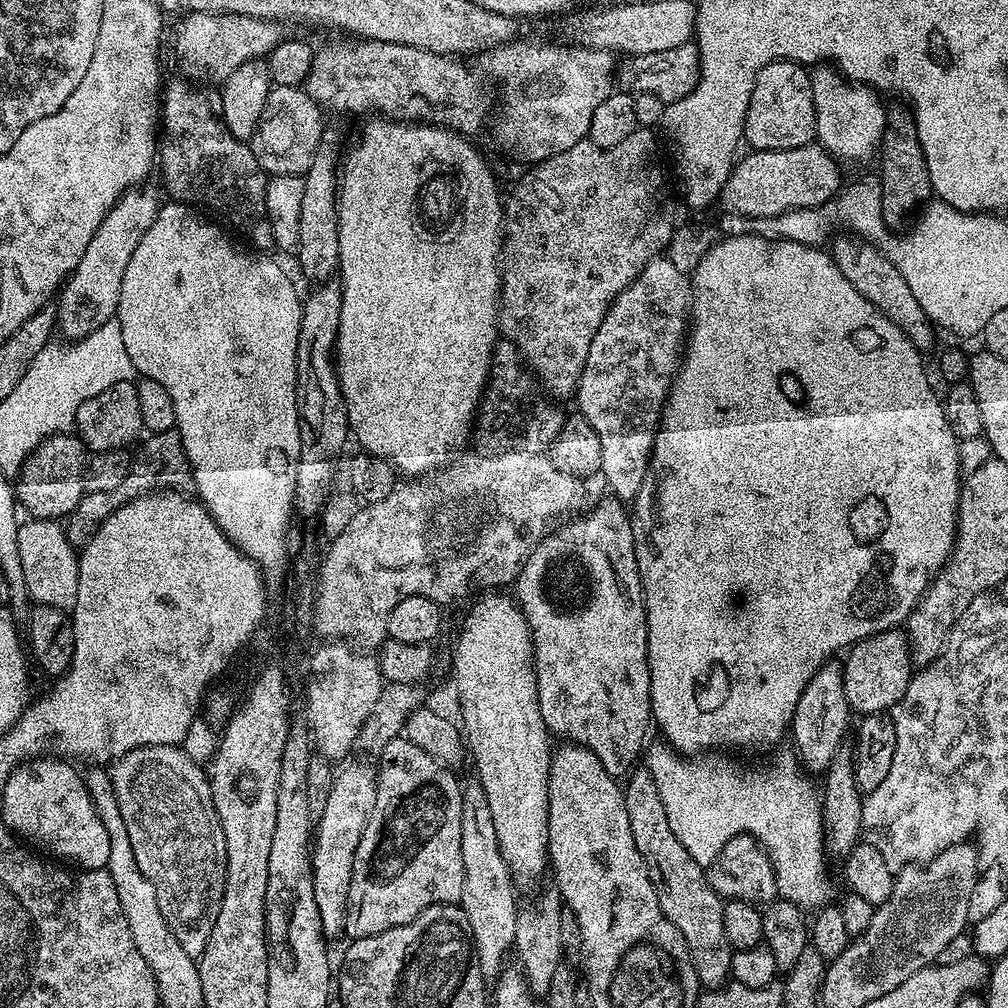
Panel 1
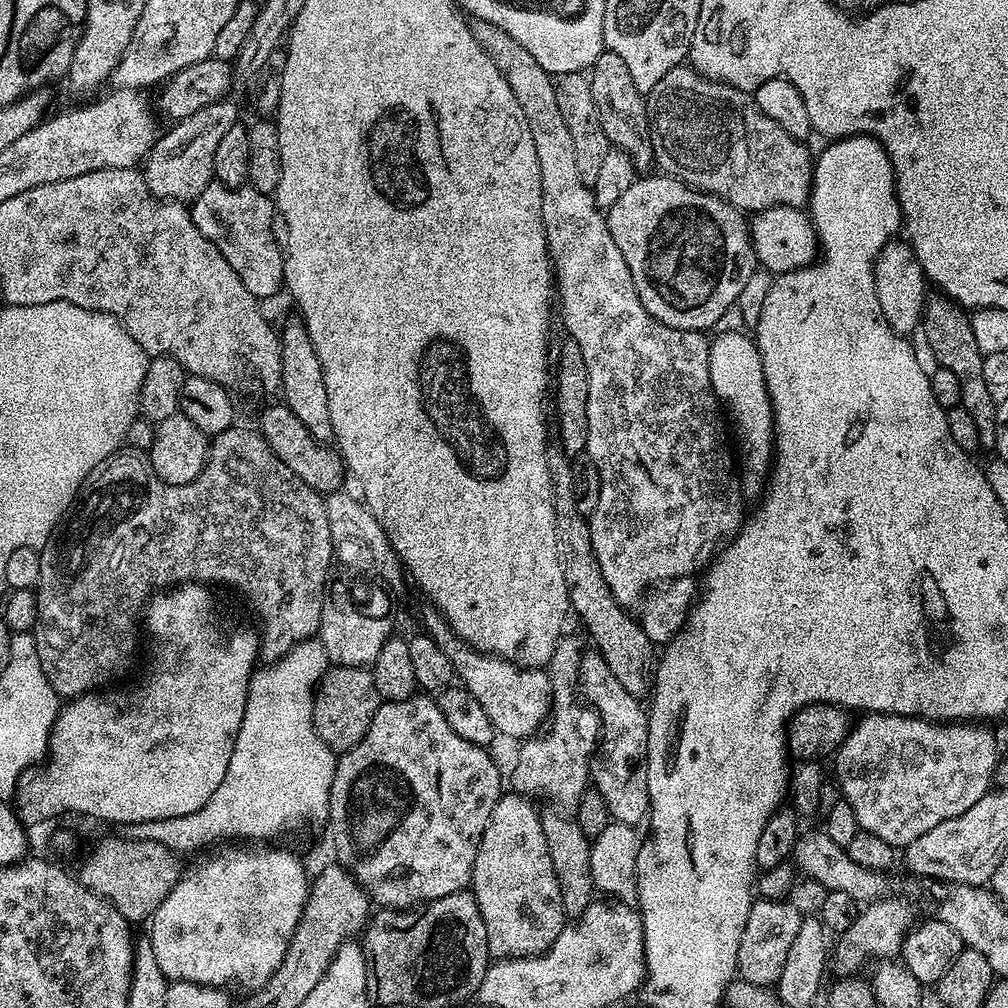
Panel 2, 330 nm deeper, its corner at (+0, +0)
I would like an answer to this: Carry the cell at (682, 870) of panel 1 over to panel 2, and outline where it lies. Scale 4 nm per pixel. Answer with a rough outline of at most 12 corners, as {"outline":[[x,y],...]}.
{"outline":[[548,446],[568,602],[610,674],[654,688],[654,646],[617,602],[574,506],[572,460]]}

